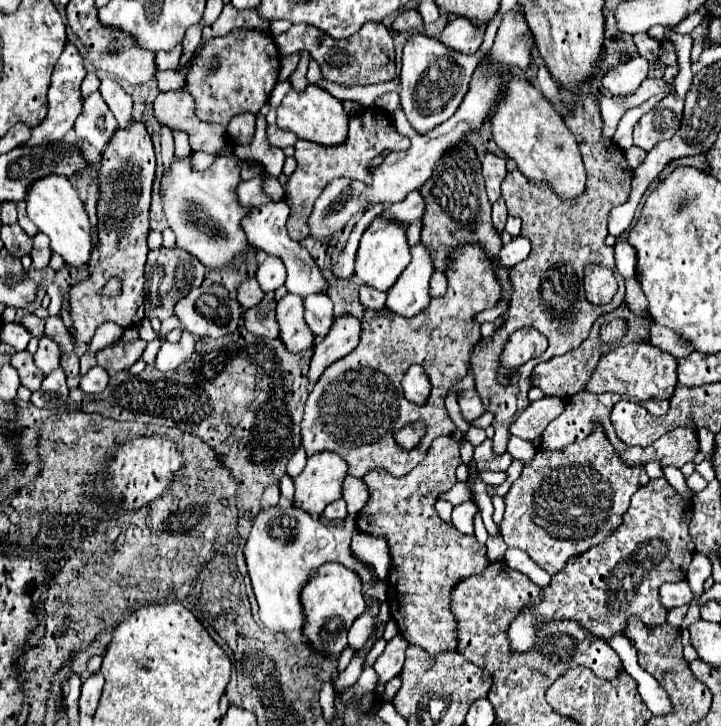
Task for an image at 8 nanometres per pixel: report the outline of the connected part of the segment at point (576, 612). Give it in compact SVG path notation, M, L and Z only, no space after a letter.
M666 478L650 480L646 486L642 486L642 490L634 494L630 508L626 510L624 520L616 528L616 532L610 538L606 538L606 542L586 550L580 556L570 558L566 566L550 578L550 584L540 588L540 596L542 596L540 602L528 604L518 612L518 616L510 622L506 632L510 640L510 650L518 654L530 652L532 648L536 648L536 632L540 630L540 626L556 620L574 620L590 634L602 640L610 640L614 634L622 634L632 614L642 618L642 622L648 628L662 624L666 620L666 610L658 602L658 588L664 582L684 580L688 564L694 554L694 544L688 534L690 514L692 514L690 504L666 482Z

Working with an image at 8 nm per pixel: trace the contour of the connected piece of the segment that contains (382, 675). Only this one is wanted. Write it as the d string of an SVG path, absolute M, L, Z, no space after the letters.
M396 634L388 644L386 650L378 656L378 660L374 662L374 670L378 674L378 684L374 694L382 700L384 698L384 686L388 680L392 680L394 676L398 676L402 672L402 664L404 664L404 652L406 652L408 640L402 638L402 634Z

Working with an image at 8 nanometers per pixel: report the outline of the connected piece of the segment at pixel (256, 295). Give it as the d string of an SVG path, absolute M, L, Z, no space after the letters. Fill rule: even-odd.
M248 278L248 280L244 280L240 284L240 288L238 288L238 302L240 302L240 306L252 308L258 302L262 302L262 298L264 298L264 292L262 292L262 288L260 288L256 278Z

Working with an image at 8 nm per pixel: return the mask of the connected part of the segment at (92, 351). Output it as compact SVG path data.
M106 322L106 324L100 324L96 328L96 334L92 336L92 340L86 344L86 352L90 356L96 356L100 350L104 350L104 346L108 346L110 342L118 342L122 336L122 328L118 324L112 324L112 322Z

